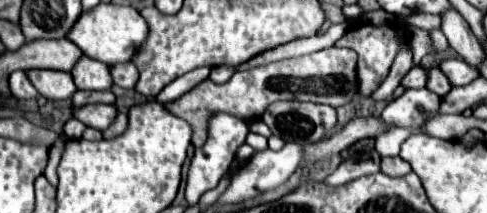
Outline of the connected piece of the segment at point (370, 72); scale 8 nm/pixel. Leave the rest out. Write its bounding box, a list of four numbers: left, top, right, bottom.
[337,23,399,97]

